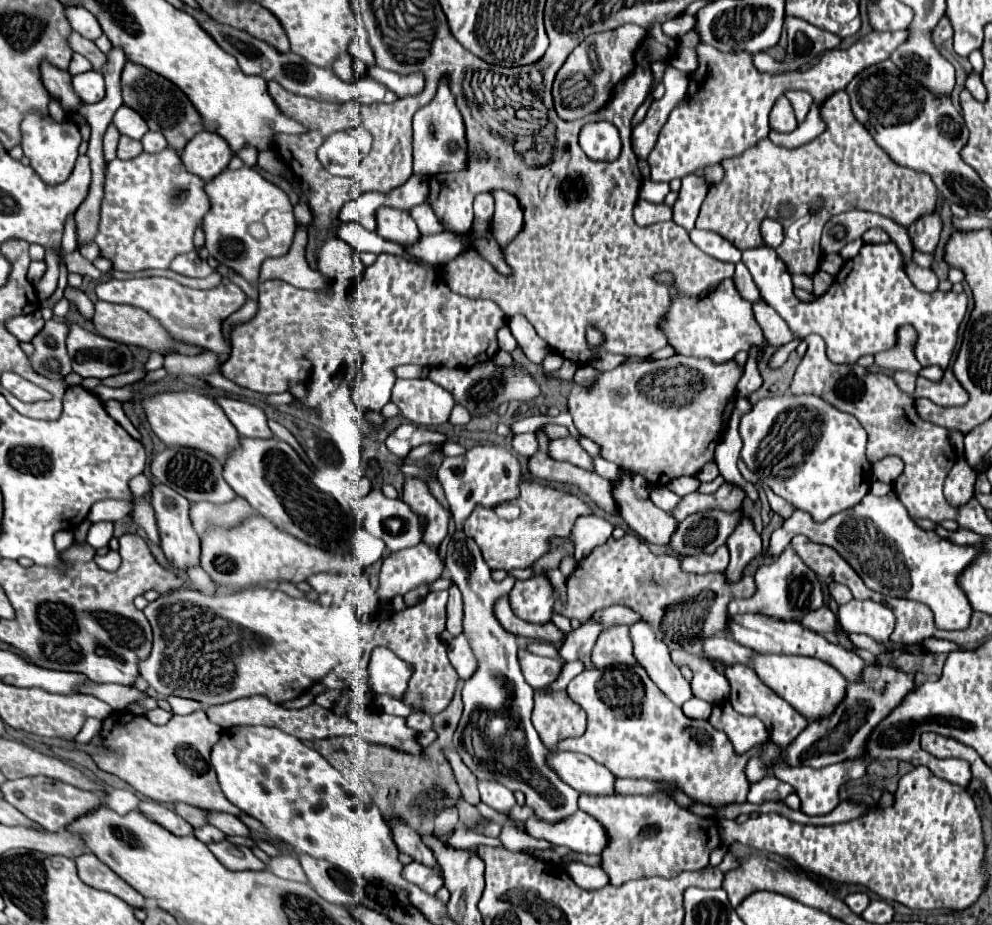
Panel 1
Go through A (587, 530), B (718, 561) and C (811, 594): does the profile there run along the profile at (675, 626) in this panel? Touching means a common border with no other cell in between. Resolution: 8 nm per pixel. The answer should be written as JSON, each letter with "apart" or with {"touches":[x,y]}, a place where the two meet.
{"A":{"touches":[594,548]},"B":{"touches":[698,573]},"C":{"touches":[741,598]}}

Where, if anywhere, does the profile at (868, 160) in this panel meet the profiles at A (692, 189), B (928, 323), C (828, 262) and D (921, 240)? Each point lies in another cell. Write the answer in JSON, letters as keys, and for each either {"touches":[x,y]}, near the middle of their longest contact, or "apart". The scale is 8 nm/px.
{"A":{"touches":[701,205]},"B":{"touches":[783,262]},"C":{"touches":[819,261]},"D":{"touches":[922,215]}}

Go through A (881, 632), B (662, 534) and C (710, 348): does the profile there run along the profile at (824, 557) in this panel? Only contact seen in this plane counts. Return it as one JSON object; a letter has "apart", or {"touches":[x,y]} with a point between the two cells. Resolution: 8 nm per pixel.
{"A":{"touches":[863,599]},"B":"apart","C":"apart"}

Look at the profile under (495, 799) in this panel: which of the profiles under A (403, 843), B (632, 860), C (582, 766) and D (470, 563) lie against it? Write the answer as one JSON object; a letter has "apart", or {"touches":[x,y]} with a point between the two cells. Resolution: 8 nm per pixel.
{"A":"apart","B":"apart","C":"apart","D":{"touches":[498,782]}}

